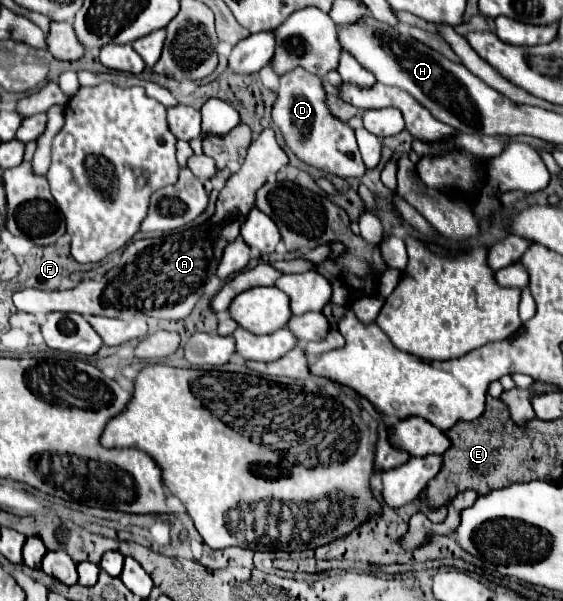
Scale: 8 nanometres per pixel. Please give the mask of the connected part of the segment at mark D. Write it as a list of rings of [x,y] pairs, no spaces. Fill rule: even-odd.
[[[295,68],[293,72],[281,76],[281,86],[271,110],[271,118],[281,130],[285,144],[303,164],[319,168],[337,178],[361,178],[365,174],[367,168],[355,142],[355,130],[331,114],[327,106],[327,92],[315,74]]]

